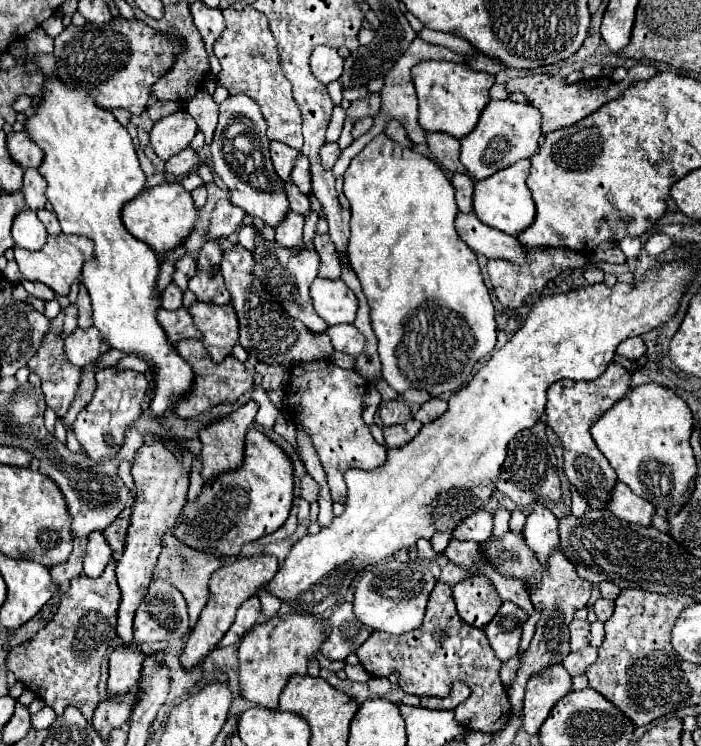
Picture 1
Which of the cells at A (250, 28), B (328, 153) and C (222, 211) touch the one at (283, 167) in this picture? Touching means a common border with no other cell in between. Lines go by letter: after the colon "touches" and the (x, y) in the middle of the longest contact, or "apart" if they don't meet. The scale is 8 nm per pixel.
A: touches (286, 144)
B: apart
C: apart

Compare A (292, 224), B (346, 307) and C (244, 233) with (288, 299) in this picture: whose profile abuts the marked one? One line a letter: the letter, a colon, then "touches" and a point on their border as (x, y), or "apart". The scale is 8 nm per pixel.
A: touches (286, 245)
B: touches (313, 306)
C: touches (254, 240)

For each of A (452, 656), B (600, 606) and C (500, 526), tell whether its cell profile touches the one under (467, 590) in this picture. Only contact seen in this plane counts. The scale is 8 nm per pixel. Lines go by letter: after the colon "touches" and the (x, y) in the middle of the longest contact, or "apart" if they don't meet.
A: touches (459, 614)
B: apart
C: apart

